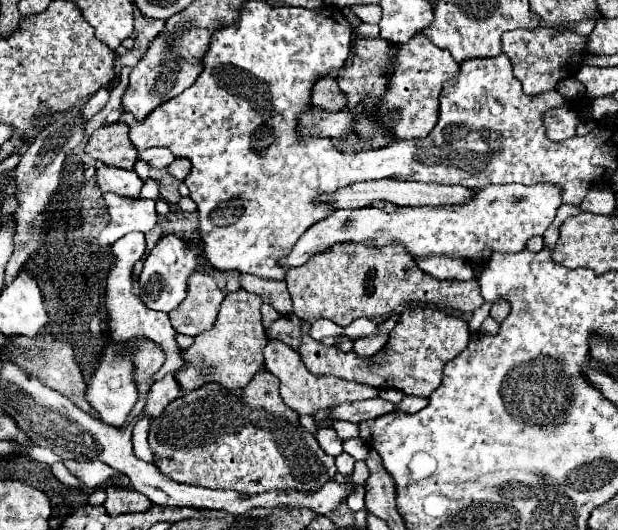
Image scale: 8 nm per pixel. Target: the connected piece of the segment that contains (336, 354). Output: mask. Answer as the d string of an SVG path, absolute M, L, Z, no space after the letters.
M409 307L403 311L395 329L389 335L387 345L373 357L359 357L355 351L343 353L337 347L325 347L309 337L309 323L303 323L303 339L299 355L307 369L315 375L337 375L357 383L375 385L377 389L399 389L405 395L429 397L441 383L443 367L453 355L459 355L469 341L467 323L437 307Z

